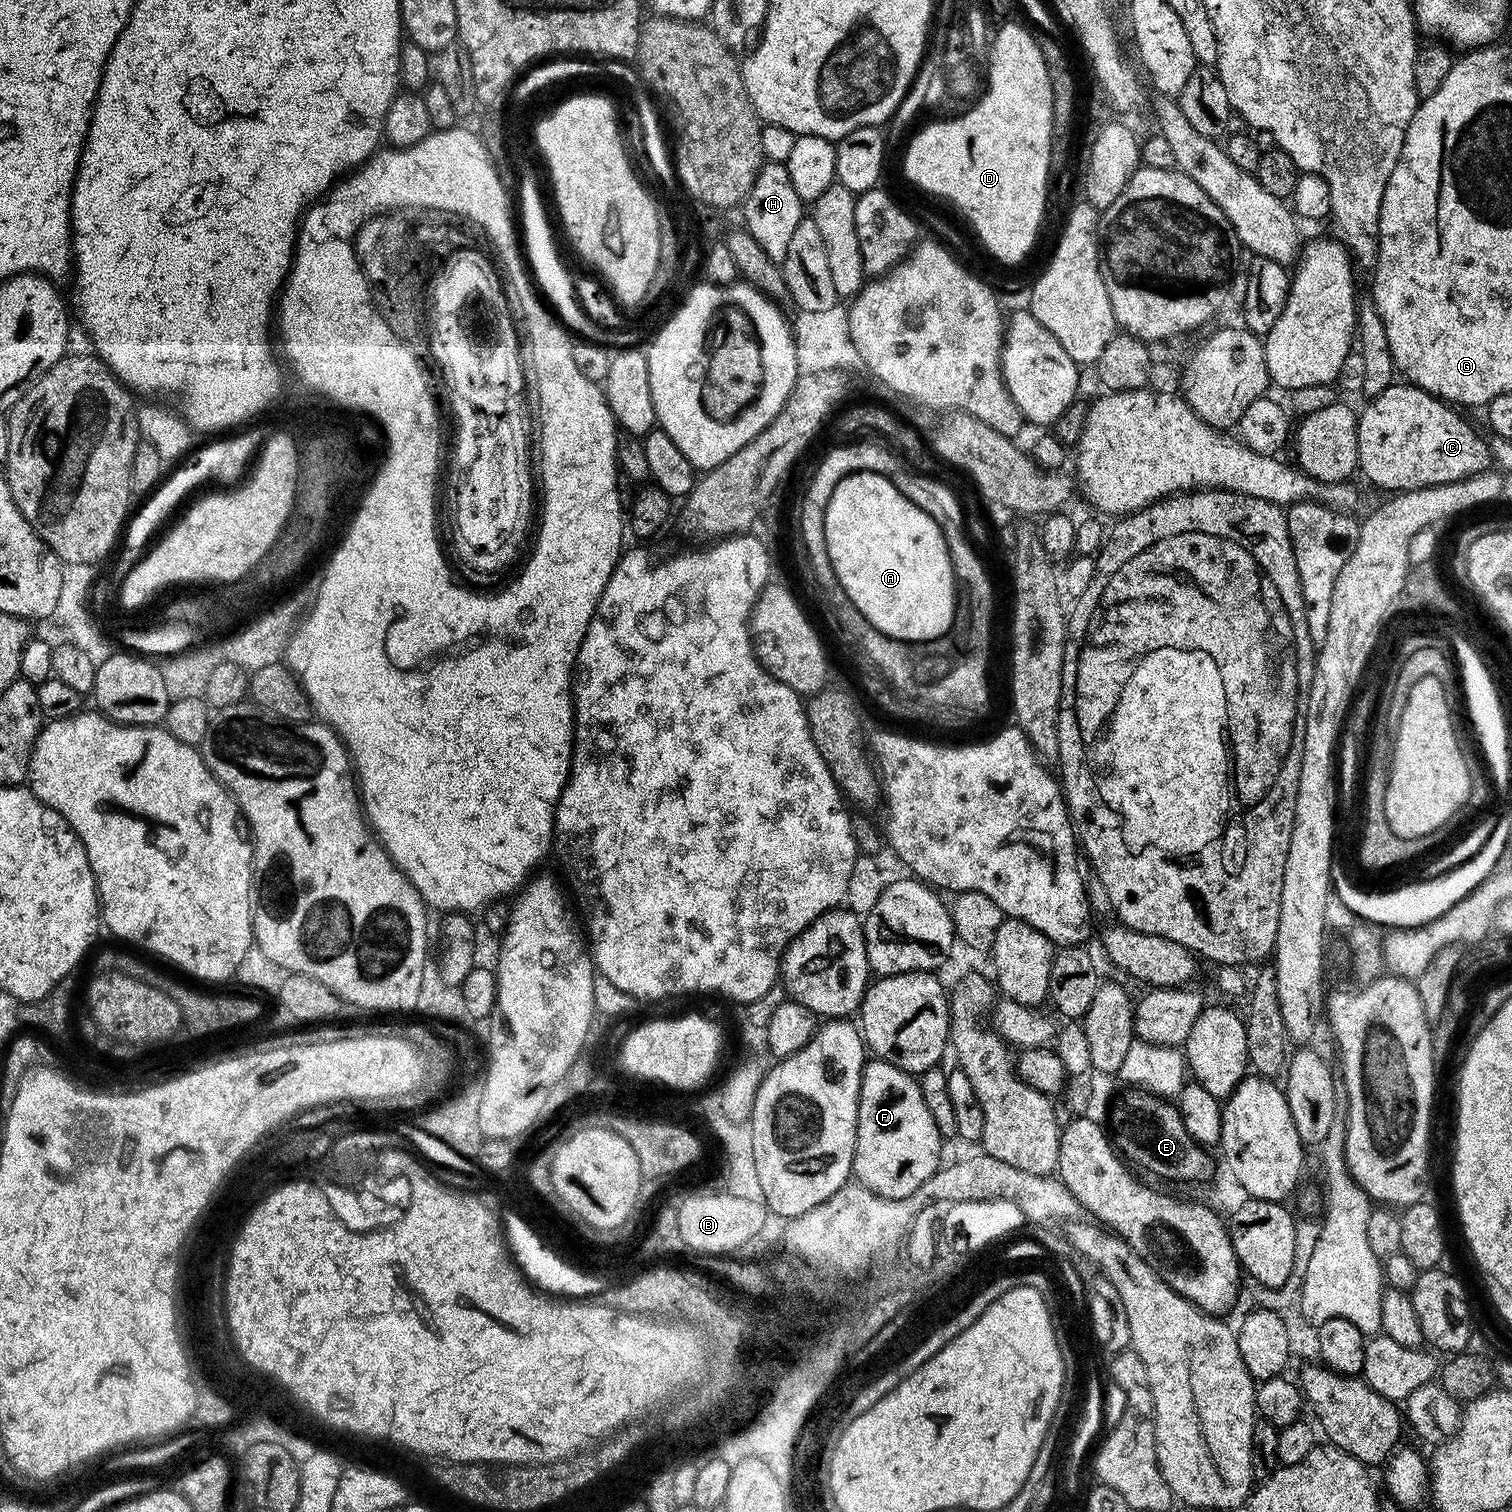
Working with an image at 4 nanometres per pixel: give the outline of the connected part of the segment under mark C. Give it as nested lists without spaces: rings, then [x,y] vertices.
[[[1394,382],[1382,394],[1371,397],[1368,405],[1358,412],[1358,458],[1359,471],[1372,484],[1385,488],[1388,494],[1413,491],[1415,488],[1436,487],[1454,483],[1468,476],[1489,471],[1488,441],[1480,437],[1453,405],[1438,396],[1431,396],[1421,388],[1407,382]]]

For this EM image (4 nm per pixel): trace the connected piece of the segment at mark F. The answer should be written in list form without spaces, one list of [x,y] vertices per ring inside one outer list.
[[[869,1059],[860,1075],[856,1149],[852,1159],[855,1183],[882,1198],[906,1198],[941,1169],[940,1143],[942,1137],[922,1098],[919,1079],[890,1062]]]

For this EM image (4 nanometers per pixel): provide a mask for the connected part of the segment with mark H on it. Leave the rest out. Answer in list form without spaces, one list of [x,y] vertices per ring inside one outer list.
[[[765,163],[750,194],[744,199],[742,211],[744,211],[743,227],[748,229],[754,242],[758,242],[762,250],[766,250],[766,258],[783,262],[794,229],[806,216],[805,201],[798,198],[798,190],[794,190],[794,182],[790,182],[787,164]]]

